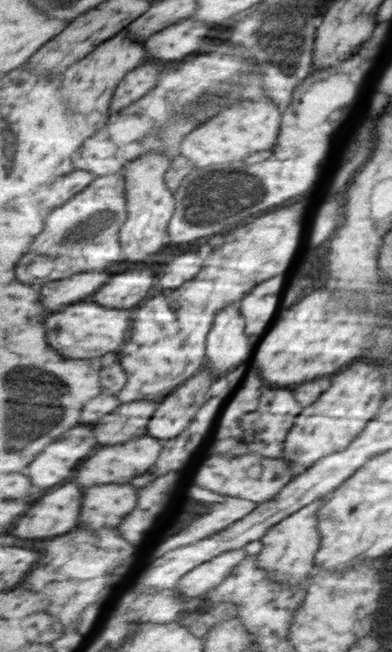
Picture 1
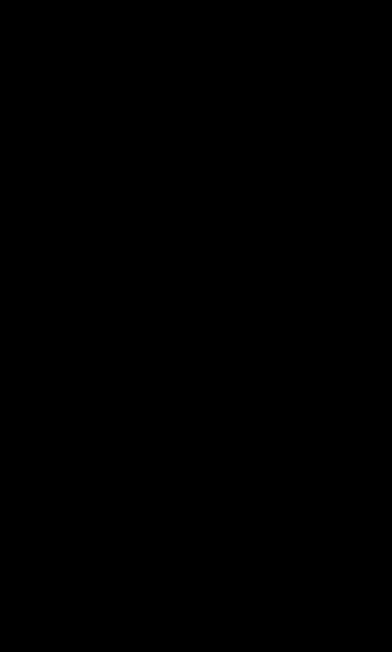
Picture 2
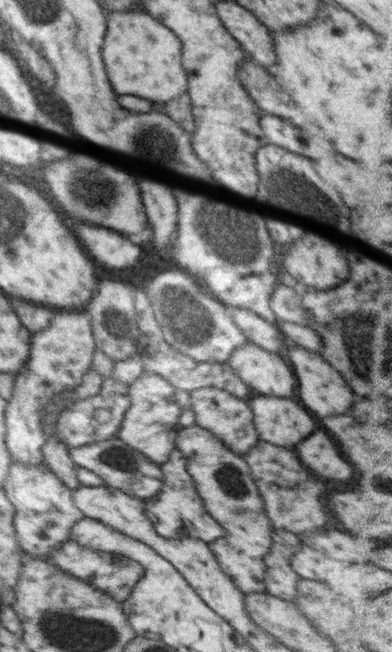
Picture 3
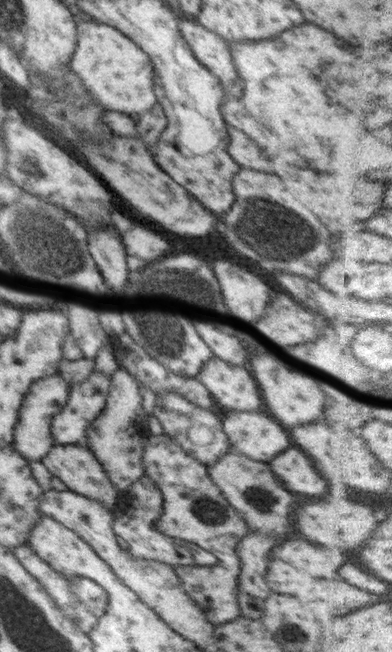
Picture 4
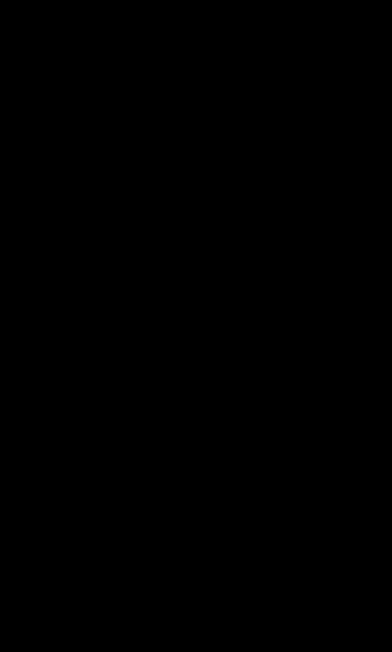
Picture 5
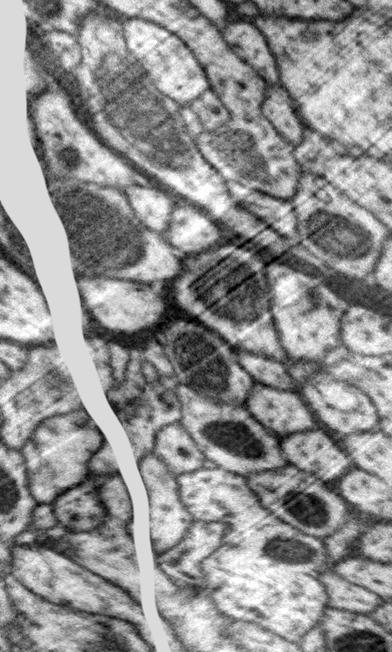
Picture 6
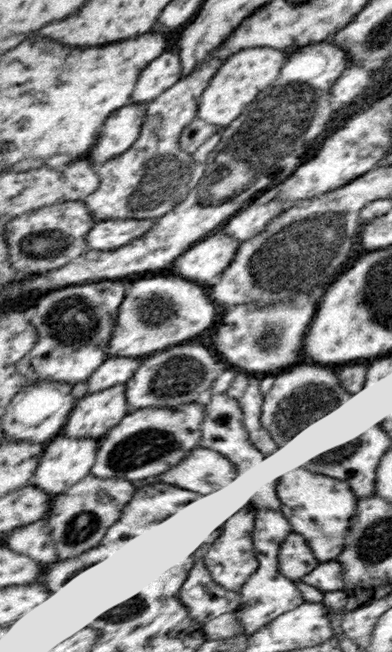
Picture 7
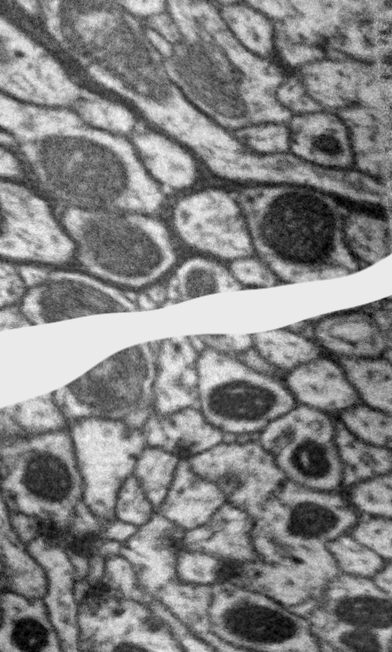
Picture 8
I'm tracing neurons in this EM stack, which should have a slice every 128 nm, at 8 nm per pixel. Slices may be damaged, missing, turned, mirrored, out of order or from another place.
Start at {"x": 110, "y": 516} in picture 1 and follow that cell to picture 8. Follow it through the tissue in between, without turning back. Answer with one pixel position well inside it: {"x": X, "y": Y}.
{"x": 320, "y": 382}

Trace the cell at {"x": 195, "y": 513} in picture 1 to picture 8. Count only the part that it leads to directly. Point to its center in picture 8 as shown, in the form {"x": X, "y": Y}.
{"x": 131, "y": 506}

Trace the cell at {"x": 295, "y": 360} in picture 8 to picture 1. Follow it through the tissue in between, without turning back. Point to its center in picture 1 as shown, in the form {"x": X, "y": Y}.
{"x": 115, "y": 464}

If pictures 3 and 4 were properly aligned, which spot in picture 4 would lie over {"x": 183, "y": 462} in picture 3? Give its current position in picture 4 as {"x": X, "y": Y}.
{"x": 153, "y": 479}

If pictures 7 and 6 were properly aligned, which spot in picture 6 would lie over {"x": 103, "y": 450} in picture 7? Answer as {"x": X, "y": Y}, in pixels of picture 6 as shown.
{"x": 272, "y": 439}

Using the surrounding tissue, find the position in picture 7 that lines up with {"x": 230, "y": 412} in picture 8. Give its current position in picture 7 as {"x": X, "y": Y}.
{"x": 160, "y": 456}

